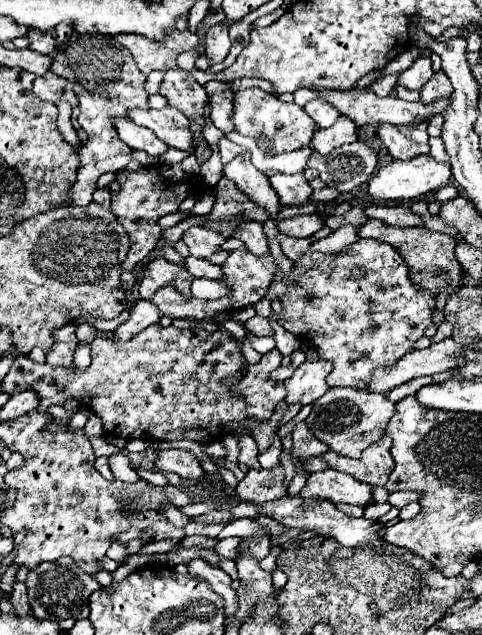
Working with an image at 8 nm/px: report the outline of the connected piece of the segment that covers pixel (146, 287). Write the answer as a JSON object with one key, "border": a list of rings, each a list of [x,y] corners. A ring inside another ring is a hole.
{"border":[[[155,257],[145,265],[139,295],[141,299],[149,299],[161,287],[175,287],[185,299],[191,299],[191,273],[187,269],[169,263],[165,257]]]}

